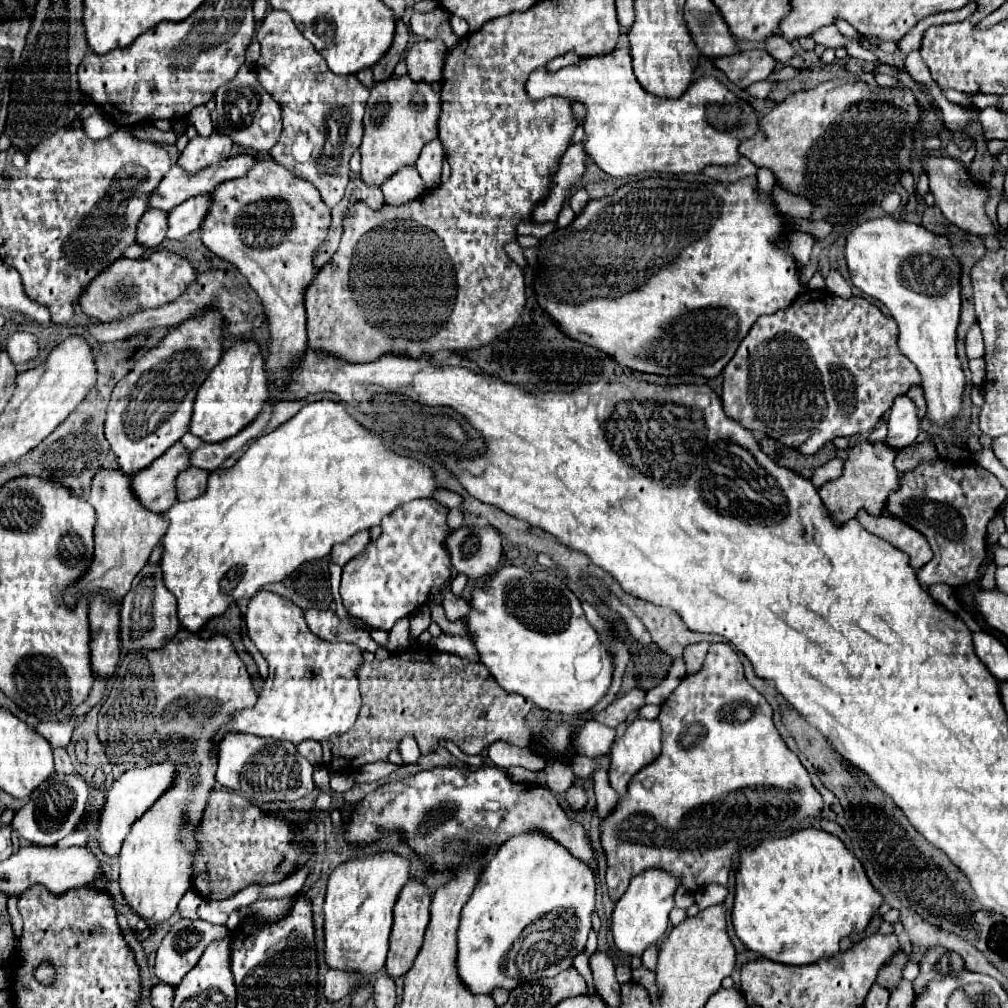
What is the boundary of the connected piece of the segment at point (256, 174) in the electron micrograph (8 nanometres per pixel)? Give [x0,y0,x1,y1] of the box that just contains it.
[201,158,331,384]

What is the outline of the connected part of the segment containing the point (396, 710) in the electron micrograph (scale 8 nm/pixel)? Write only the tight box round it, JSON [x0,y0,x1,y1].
[321,644,533,772]

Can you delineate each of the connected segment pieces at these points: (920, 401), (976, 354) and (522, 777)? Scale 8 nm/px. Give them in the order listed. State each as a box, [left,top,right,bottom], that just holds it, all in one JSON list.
[[907,386,926,422],[965,324,985,358],[509,766,537,782]]

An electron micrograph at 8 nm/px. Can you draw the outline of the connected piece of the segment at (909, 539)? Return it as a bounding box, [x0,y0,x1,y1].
[855,510,933,570]

